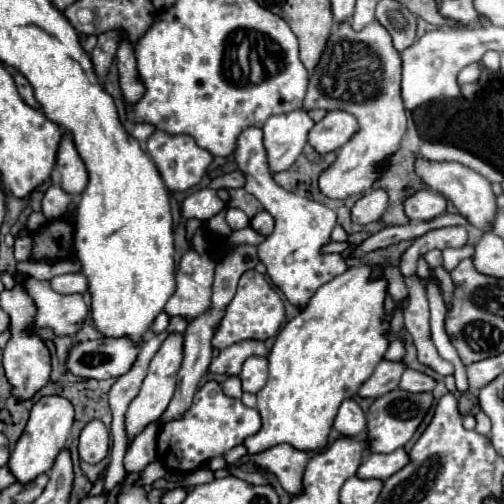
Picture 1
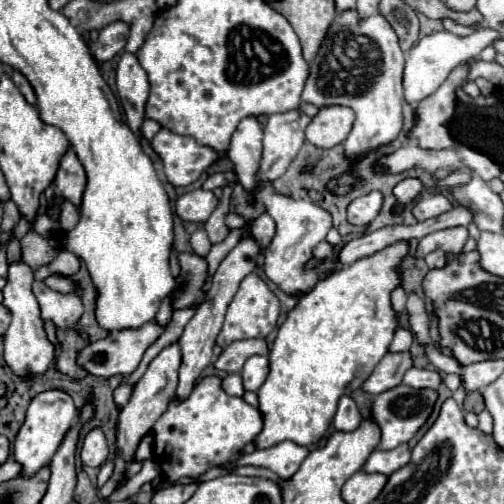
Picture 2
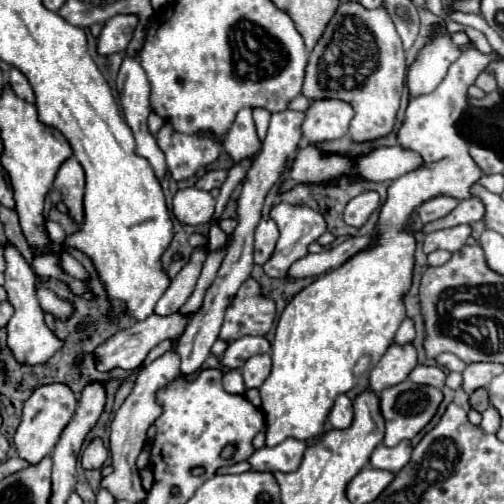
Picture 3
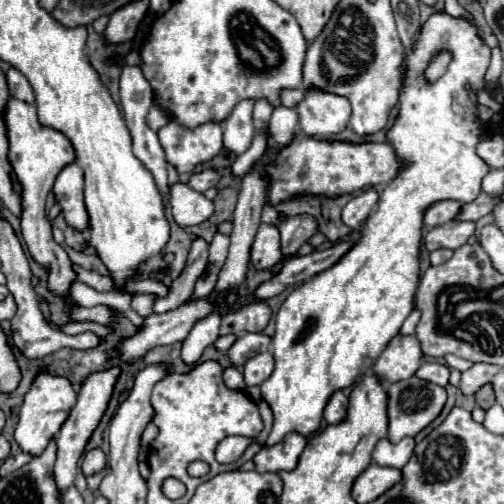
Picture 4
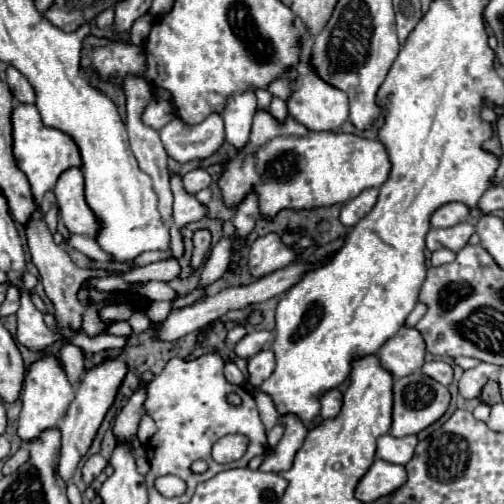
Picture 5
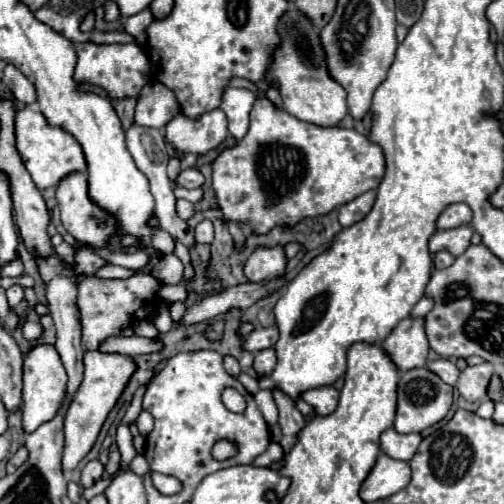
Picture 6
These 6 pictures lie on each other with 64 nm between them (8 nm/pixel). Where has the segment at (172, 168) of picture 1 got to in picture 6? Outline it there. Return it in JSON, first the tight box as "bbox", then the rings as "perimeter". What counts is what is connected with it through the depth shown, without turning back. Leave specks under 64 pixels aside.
{"bbox":[164,108,228,154],"perimeter":[[[220,108],[196,120],[178,114],[164,126],[164,138],[178,154],[206,154],[228,136],[226,126],[228,120]]]}

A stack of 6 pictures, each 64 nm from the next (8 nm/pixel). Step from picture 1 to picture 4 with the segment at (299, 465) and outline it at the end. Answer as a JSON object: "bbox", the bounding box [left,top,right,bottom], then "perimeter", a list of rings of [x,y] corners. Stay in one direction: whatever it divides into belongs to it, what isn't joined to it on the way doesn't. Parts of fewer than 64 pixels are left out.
{"bbox":[252,434,306,472],"perimeter":[[[288,434],[280,444],[276,446],[262,446],[260,452],[252,458],[258,472],[280,472],[280,470],[292,470],[298,464],[300,452],[306,446],[306,438],[300,434]]]}

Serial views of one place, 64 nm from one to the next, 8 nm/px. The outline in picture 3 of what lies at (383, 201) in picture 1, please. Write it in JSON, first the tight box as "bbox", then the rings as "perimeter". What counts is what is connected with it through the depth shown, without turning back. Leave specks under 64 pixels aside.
{"bbox":[344,192,380,226],"perimeter":[[[364,192],[356,198],[352,198],[344,210],[344,222],[350,226],[364,226],[368,218],[374,214],[374,210],[380,206],[378,192]]]}

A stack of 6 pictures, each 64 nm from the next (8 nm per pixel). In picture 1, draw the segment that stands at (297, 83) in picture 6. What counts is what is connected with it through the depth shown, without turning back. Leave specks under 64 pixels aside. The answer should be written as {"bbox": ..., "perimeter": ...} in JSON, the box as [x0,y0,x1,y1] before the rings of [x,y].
{"bbox":[308,110,358,154],"perimeter":[[[332,110],[324,120],[314,124],[308,134],[308,142],[318,154],[328,154],[342,148],[356,132],[358,122],[352,114],[344,110]]]}

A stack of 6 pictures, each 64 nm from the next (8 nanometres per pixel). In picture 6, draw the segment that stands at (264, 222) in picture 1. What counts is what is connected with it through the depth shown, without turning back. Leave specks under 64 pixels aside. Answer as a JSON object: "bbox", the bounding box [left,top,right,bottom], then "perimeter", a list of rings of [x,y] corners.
{"bbox":[244,246,286,282],"perimeter":[[[258,246],[252,256],[248,258],[244,266],[244,274],[248,276],[250,282],[262,282],[262,280],[272,280],[280,276],[286,268],[286,254],[284,246]]]}

